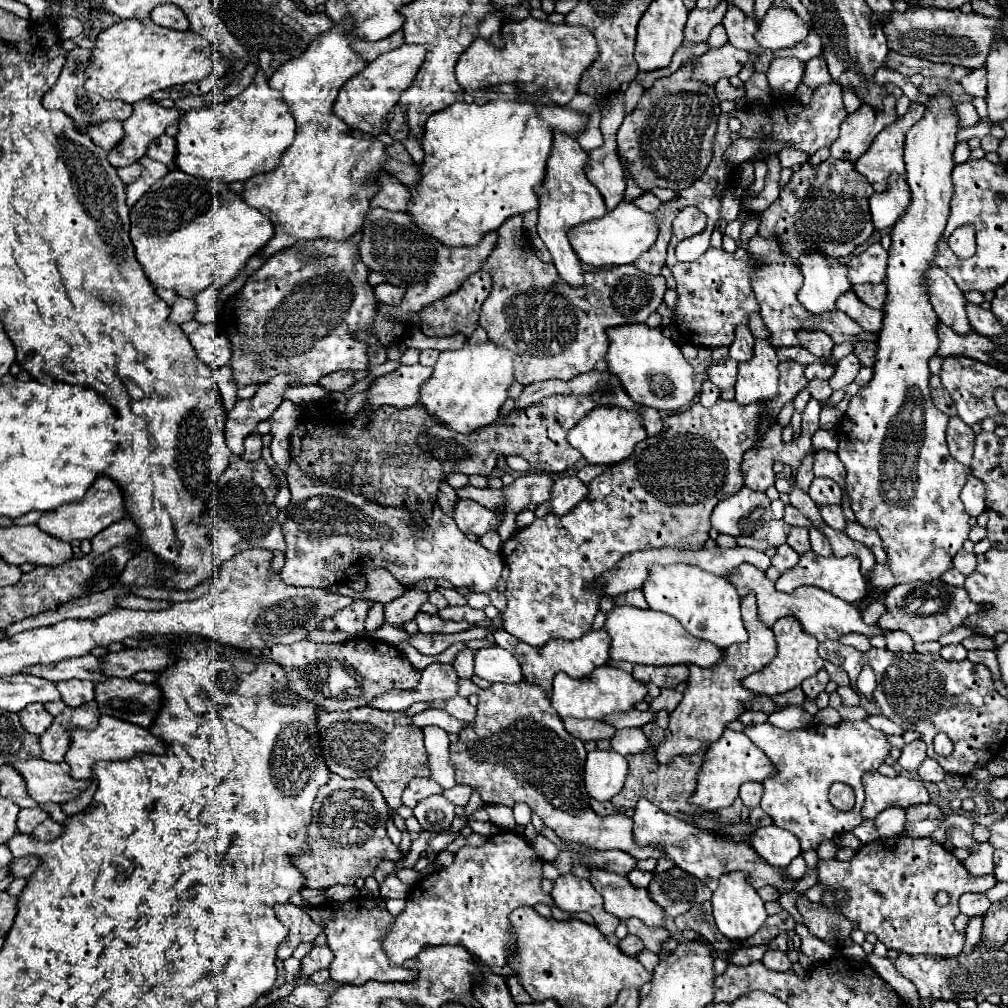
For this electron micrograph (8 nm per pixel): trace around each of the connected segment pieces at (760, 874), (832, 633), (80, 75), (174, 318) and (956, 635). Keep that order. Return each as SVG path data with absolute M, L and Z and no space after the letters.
M640 798L634 810L634 840L640 846L646 844L654 844L660 846L664 856L674 860L676 866L680 866L684 872L700 878L710 890L718 888L718 878L722 874L734 872L734 870L742 870L750 876L750 884L760 890L764 886L774 886L776 890L790 892L796 886L796 880L788 878L786 868L772 868L766 860L762 860L746 842L736 844L734 840L728 840L724 836L716 836L712 832L700 830L694 824L688 824L684 820L674 818L672 814L662 812L656 804L648 802L646 798Z
M740 564L740 568L736 568L736 572L732 576L728 576L728 580L736 586L740 596L746 596L746 590L752 590L756 594L756 598L758 598L758 616L766 626L772 626L778 618L794 616L800 622L800 626L804 628L804 632L814 636L818 642L824 642L826 638L828 640L840 640L840 636L848 634L848 632L858 632L858 634L864 634L864 636L882 634L882 630L876 624L874 626L864 624L860 612L852 604L848 604L844 600L838 600L830 592L824 592L816 586L800 586L792 594L782 594L774 588L774 582L770 582L766 578L766 574L760 572L752 564Z
M74 48L72 52L68 52L68 60L60 72L60 78L58 82L46 92L42 104L44 108L48 110L62 110L64 114L68 114L76 128L84 128L86 124L92 124L92 122L100 122L100 120L126 120L130 114L132 114L132 106L130 104L124 104L122 100L112 100L112 114L92 114L92 102L90 98L86 96L86 90L84 90L84 68L90 60L90 50L84 50L84 48Z
M176 298L174 306L172 306L172 310L170 310L168 320L174 322L174 324L184 324L184 322L188 322L188 320L194 318L194 310L196 310L194 300L188 300L188 298Z
M960 626L958 628L955 628L950 633L943 635L938 642L941 646L949 645L949 644L958 644L961 643L961 641L968 636L971 636L974 634L972 630L969 628L966 628L965 626Z

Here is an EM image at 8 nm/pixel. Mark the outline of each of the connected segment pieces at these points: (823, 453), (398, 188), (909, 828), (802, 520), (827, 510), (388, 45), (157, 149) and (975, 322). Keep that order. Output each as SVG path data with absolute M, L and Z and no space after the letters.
M818 450L814 456L814 474L816 476L826 476L832 478L834 482L838 482L840 486L844 486L844 478L846 478L846 468L840 462L836 452L830 450Z
M380 174L376 176L376 184L380 190L376 196L370 200L372 208L384 208L384 210L400 210L404 212L410 200L410 192L404 184L400 184L394 176L390 174Z
M945 818L906 823L904 826L903 834L912 838L930 836L944 820Z
M786 506L786 512L784 512L784 522L788 524L788 526L806 526L806 528L812 528L812 522L800 512L800 510L796 510L794 506Z
M832 504L832 506L818 506L820 508L820 516L822 520L832 526L834 530L844 530L846 528L846 518L842 514L842 508Z
M402 29L394 32L392 36L384 38L384 40L380 40L380 42L364 42L364 40L358 40L358 38L352 38L352 50L356 54L360 54L366 62L376 60L380 54L390 52L390 50L400 47L400 44L404 44Z
M168 134L158 136L158 138L148 146L146 156L150 156L152 160L158 160L158 162L166 164L170 170L174 170L174 168L176 168L176 164L174 164L174 156L176 156L176 140L170 138Z
M966 302L966 312L968 312L968 320L974 326L974 330L978 334L984 336L996 336L996 334L1004 334L1004 328L1000 326L1000 322L996 320L996 316L990 310L984 310L976 304Z

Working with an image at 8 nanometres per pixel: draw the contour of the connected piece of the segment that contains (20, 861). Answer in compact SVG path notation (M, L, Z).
M36 856L14 858L14 860L10 860L10 872L8 872L8 876L12 876L12 878L28 878L36 870L38 864L40 864L40 860Z

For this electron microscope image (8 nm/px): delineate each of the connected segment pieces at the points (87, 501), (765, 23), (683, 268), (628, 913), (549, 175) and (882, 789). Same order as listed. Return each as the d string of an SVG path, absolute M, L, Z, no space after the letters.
M100 476L94 480L94 484L88 488L88 492L84 494L84 500L76 502L76 504L62 504L60 508L54 508L52 512L46 512L36 526L40 530L44 530L46 534L64 540L64 542L72 542L72 540L84 540L84 538L94 538L98 532L102 532L104 528L108 528L110 524L122 520L126 516L124 512L124 496L122 490L116 488L116 484L106 478Z
M770 8L758 24L756 42L760 42L762 48L768 50L792 48L794 44L802 42L808 32L808 26L796 12L786 8Z
M684 208L672 224L672 240L668 244L668 260L666 266L672 270L676 278L678 302L674 306L674 324L680 330L682 338L694 346L718 348L730 346L734 340L734 328L738 324L748 324L752 312L758 312L758 302L750 288L748 272L754 268L754 262L744 256L736 260L732 254L724 250L710 248L696 262L678 262L674 256L674 248L678 242L700 234L706 228L706 216L698 208Z
M590 868L590 884L602 894L604 908L620 920L638 918L648 926L664 926L662 908L650 900L646 888L632 886L626 876Z
M554 132L554 144L546 164L546 178L544 178L544 184L540 184L540 192L538 192L538 198L540 198L538 236L542 238L542 242L554 256L554 266L558 274L572 286L584 284L584 270L566 238L568 228L582 224L586 220L602 218L606 212L600 192L584 176L584 168L588 165L588 160L586 150L580 148L574 136L566 136L564 132Z
M866 772L862 784L866 792L866 800L862 806L864 820L876 818L882 810L892 806L908 808L912 804L930 802L930 796L922 780L912 780L904 776L886 778L880 772Z

